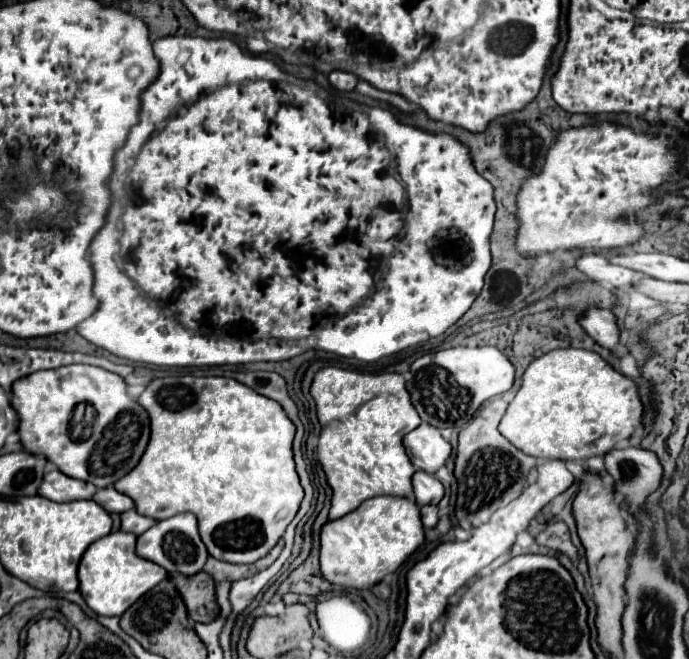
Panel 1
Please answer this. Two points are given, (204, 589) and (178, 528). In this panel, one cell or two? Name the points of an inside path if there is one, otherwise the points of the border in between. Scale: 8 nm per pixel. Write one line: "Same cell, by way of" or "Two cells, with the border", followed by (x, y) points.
Two cells, with the border (168, 574), (180, 573), (181, 575), (193, 576), (194, 574), (203, 571)

